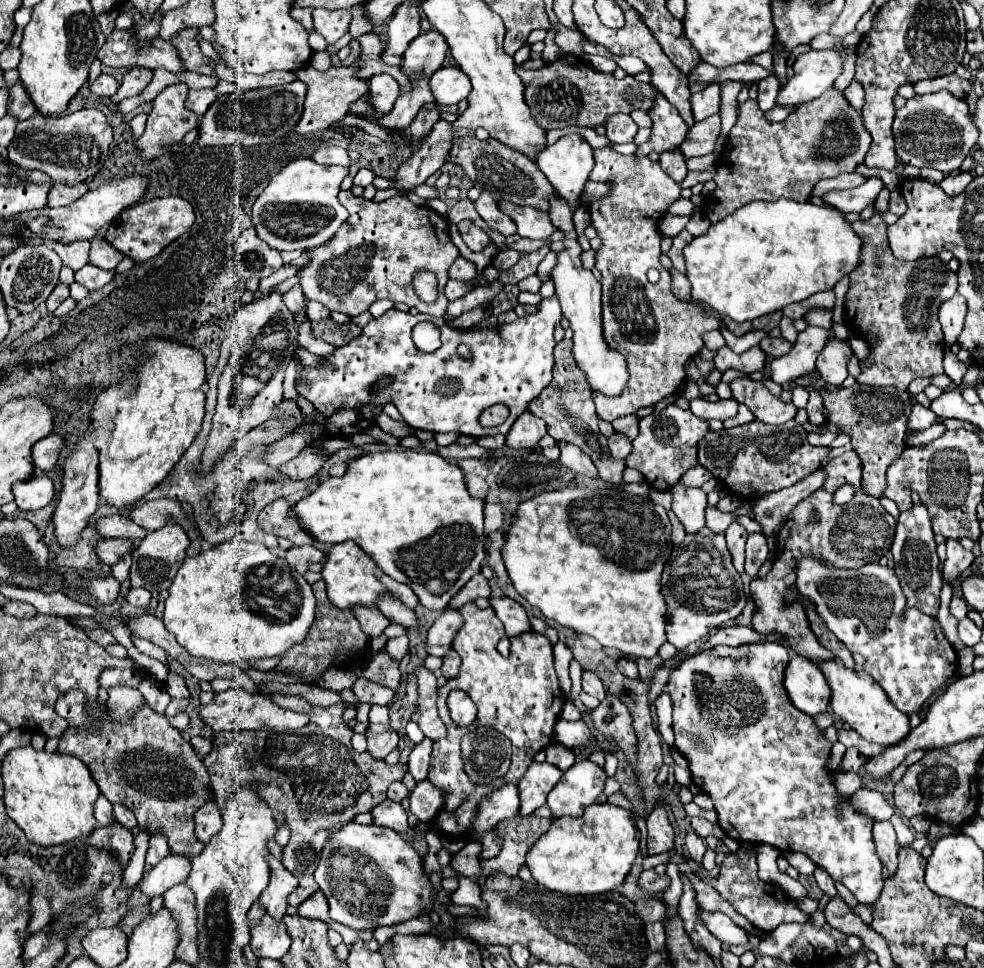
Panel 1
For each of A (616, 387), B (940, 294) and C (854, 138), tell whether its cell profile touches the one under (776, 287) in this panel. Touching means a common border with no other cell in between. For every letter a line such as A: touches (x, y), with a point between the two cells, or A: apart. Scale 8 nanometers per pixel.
A: apart
B: touches (860, 246)
C: touches (760, 200)

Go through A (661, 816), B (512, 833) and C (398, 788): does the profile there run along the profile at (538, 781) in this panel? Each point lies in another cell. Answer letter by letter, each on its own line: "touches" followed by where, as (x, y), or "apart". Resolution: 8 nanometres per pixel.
A: apart
B: touches (527, 815)
C: apart

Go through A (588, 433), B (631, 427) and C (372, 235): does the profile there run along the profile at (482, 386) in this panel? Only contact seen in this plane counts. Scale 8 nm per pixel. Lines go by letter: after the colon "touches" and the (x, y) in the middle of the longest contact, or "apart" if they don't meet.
A: touches (551, 378)
B: apart
C: touches (431, 314)

